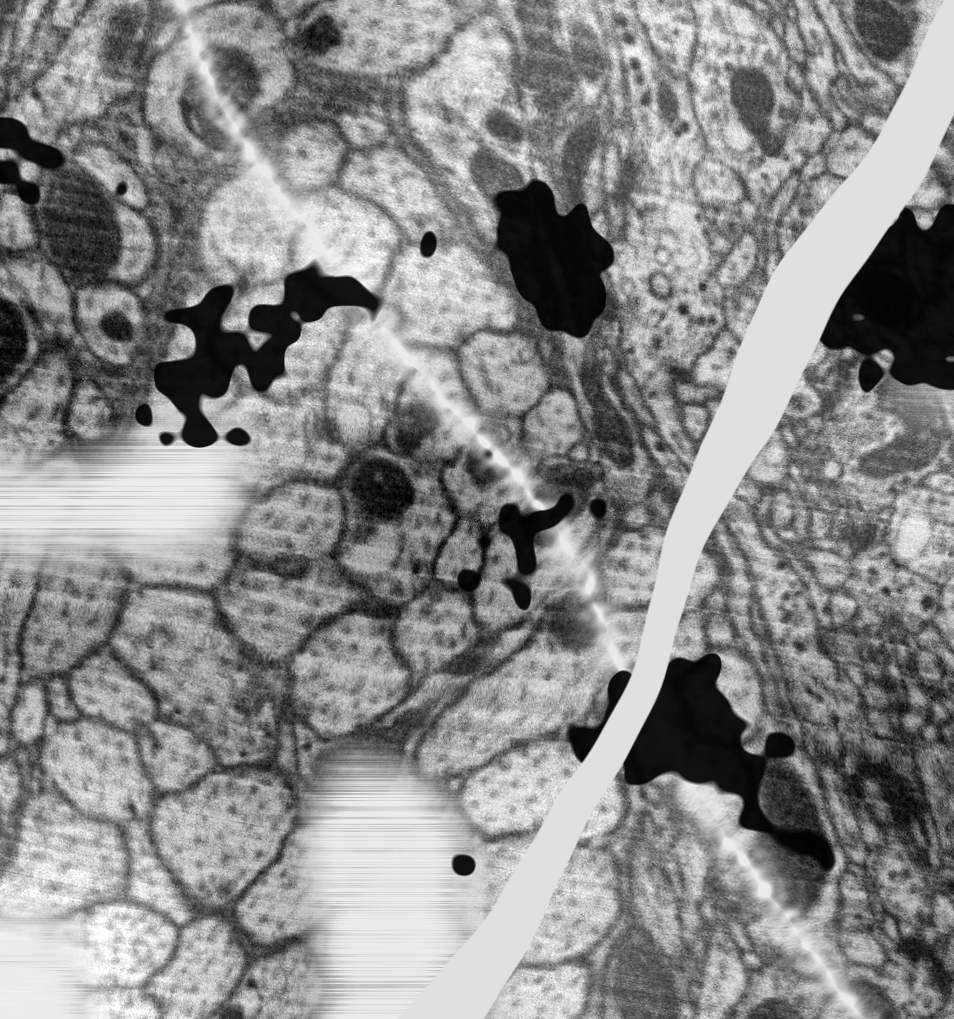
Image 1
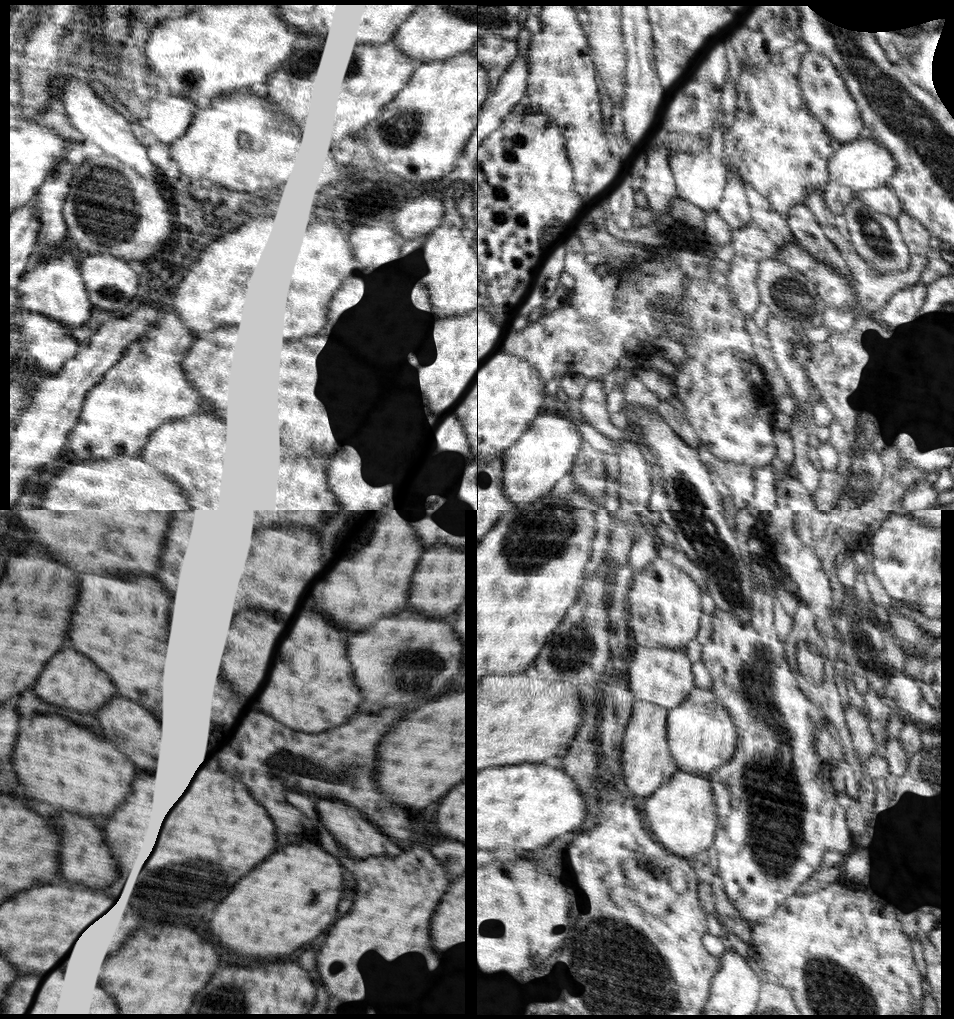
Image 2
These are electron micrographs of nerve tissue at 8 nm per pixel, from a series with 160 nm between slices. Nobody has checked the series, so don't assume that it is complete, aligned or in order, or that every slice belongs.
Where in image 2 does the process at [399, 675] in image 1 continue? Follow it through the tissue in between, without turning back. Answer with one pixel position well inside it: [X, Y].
[305, 683]

